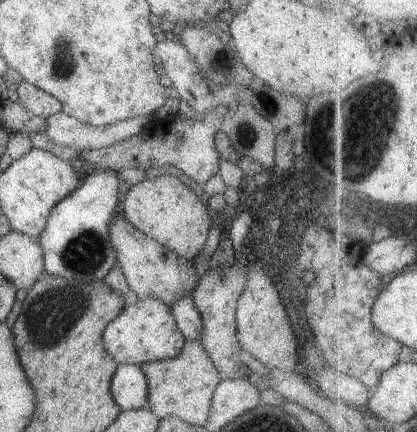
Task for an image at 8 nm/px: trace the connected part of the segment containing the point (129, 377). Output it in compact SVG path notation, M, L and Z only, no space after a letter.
M117 365L111 378L111 394L121 411L143 409L147 405L147 381L140 365Z

